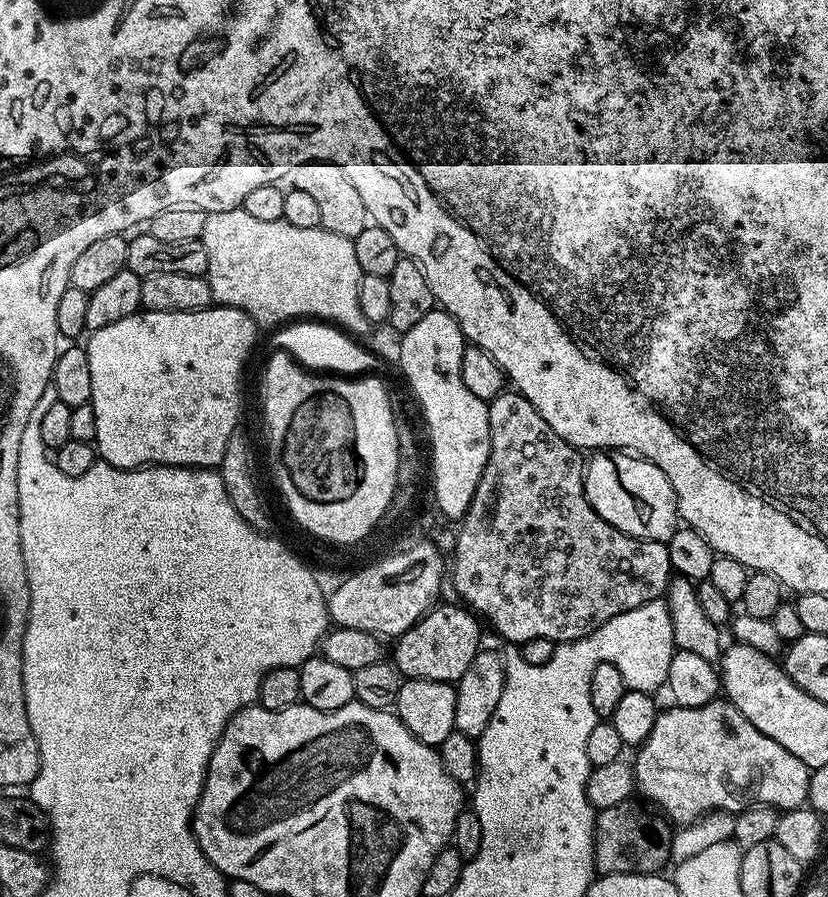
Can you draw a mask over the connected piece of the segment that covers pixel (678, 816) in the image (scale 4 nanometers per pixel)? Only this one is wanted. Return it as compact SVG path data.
M717 698L706 706L681 708L668 706L661 711L647 740L639 745L634 760L634 784L644 796L649 796L663 810L663 815L677 825L692 825L709 813L739 814L753 806L767 806L777 810L803 808L808 803L810 770L794 758L786 746L774 742L758 726L754 726L727 699Z

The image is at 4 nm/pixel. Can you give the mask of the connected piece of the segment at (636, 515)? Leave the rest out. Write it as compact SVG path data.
M596 450L584 470L584 496L610 526L639 540L667 541L676 533L676 495L658 466L624 450Z

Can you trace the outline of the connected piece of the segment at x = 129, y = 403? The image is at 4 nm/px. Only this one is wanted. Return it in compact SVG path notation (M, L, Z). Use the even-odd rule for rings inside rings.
M209 306L196 312L149 312L141 311L134 316L122 318L122 322L114 322L105 328L97 328L86 343L86 351L90 358L90 376L92 382L92 398L90 409L96 419L96 440L94 447L101 461L114 468L142 468L145 466L175 466L177 468L210 468L215 469L226 454L226 446L236 431L240 420L240 375L244 372L244 363L256 344L257 321L240 308L227 306Z

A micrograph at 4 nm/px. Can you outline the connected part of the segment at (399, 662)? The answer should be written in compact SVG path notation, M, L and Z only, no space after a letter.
M442 604L425 612L415 628L406 630L395 641L394 665L401 677L452 684L466 674L470 662L474 662L476 653L481 651L477 617L467 607L455 608L452 604Z

